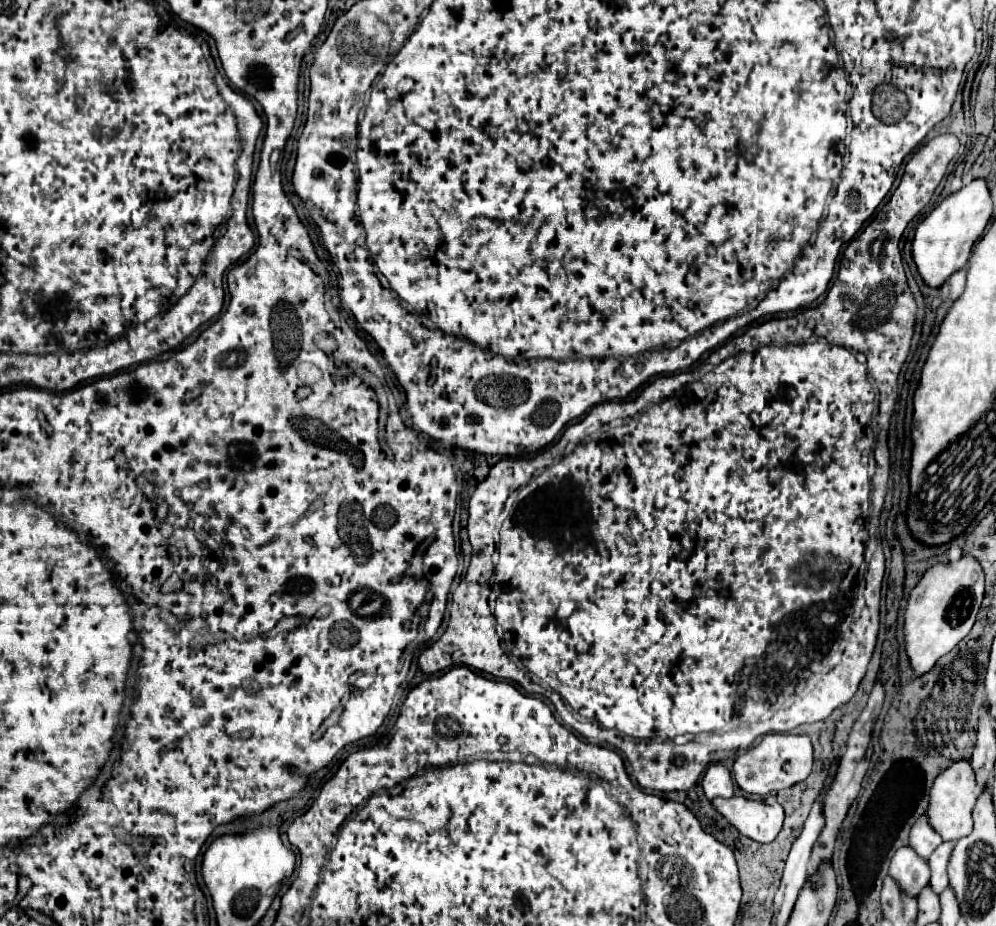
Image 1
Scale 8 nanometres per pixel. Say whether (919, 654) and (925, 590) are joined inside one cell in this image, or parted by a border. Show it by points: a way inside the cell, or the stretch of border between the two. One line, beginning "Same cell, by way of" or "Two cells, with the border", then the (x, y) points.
Same cell, by way of (936, 620)

